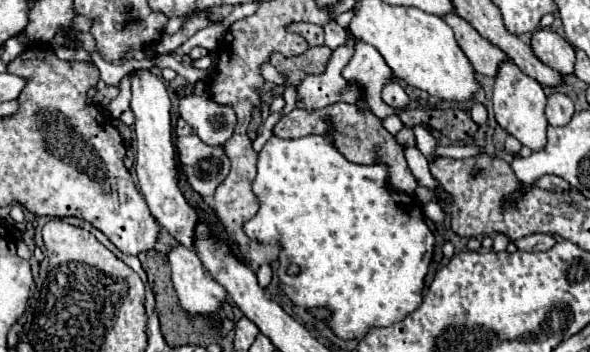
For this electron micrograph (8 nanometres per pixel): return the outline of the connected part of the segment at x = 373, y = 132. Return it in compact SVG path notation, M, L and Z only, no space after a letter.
M344 102L326 106L326 108L320 108L320 110L294 108L290 114L286 114L274 126L274 136L278 136L278 138L302 138L302 136L308 136L308 134L330 134L337 149L351 162L388 166L388 186L396 192L412 194L418 186L414 176L408 170L402 146L394 140L392 134L388 134L382 128L380 118L376 118L372 112L360 112L356 106L344 104Z

